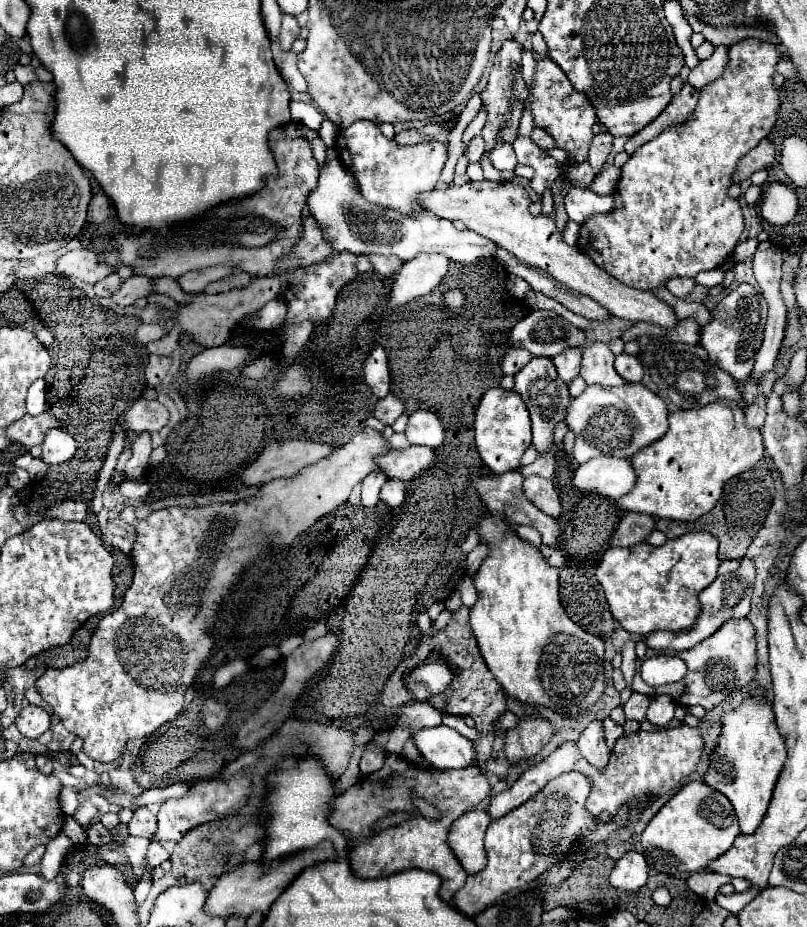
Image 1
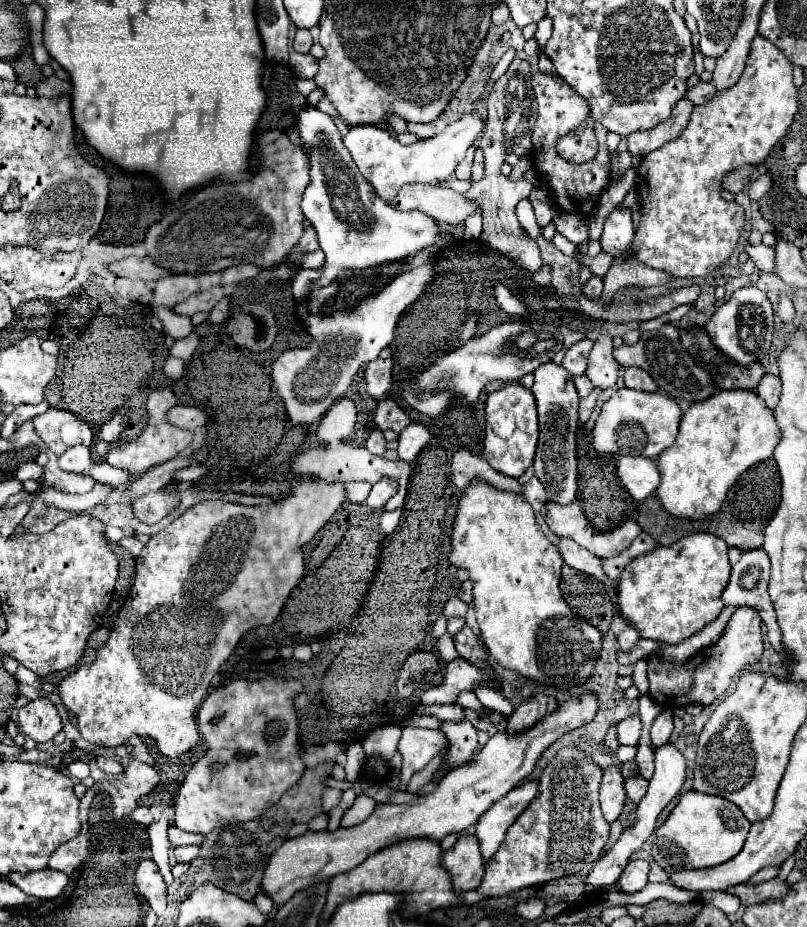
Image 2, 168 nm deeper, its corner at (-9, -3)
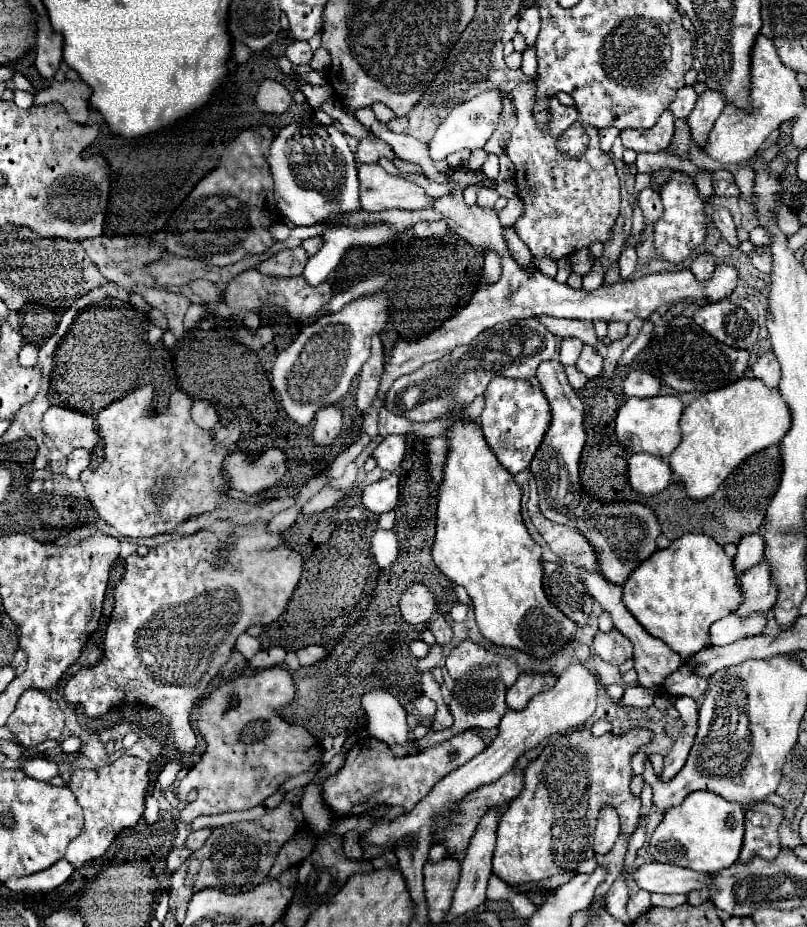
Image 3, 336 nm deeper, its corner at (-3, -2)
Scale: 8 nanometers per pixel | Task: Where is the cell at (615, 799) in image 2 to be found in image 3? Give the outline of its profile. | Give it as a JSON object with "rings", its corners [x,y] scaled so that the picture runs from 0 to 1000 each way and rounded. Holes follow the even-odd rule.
{"rings":[[[758,871],[746,873],[743,881],[741,881],[739,899],[736,899],[736,920],[751,922],[761,914],[766,901],[768,901],[768,881],[766,881],[763,873],[758,873]]]}

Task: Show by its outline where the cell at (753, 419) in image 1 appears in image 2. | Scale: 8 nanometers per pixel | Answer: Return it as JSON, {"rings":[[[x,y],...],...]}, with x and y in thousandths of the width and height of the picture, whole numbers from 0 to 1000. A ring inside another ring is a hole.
{"rings":[[[949,403],[949,408],[944,408],[937,425],[949,434],[949,440],[959,442],[964,431],[967,431],[967,408]]]}

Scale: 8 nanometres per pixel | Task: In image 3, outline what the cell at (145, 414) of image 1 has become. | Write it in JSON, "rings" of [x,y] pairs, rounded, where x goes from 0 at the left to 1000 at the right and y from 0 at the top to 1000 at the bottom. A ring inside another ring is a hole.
{"rings":[[[243,433],[238,439],[238,452],[250,463],[265,463],[273,454],[273,450],[270,450],[270,446],[260,433]]]}

